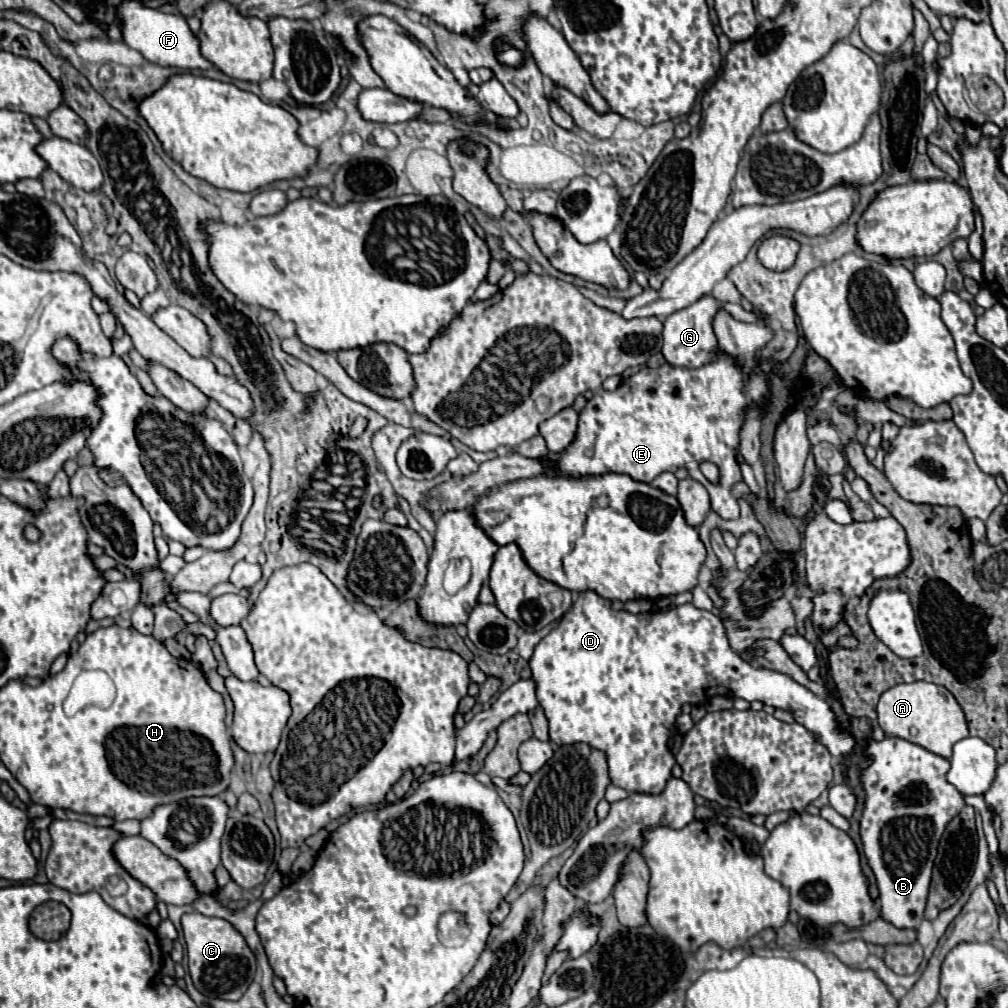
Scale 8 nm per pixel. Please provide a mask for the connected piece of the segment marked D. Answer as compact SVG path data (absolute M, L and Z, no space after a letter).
M594 590L580 592L558 626L536 646L530 658L530 670L536 684L536 698L550 724L550 742L556 746L584 742L590 748L604 752L612 784L626 792L660 794L664 790L666 782L672 778L672 766L676 764L676 758L668 748L668 740L676 734L676 718L682 712L682 706L704 706L710 698L720 694L744 698L748 702L760 700L762 704L792 712L794 720L806 726L836 758L850 754L854 746L854 738L838 730L834 712L824 698L816 696L788 674L752 666L730 648L722 618L692 604L630 614L626 610L614 610L612 602Z

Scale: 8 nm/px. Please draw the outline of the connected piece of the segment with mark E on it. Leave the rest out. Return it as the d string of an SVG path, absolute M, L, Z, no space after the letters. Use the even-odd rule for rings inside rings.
M718 348L716 360L700 366L700 368L686 368L674 370L674 366L658 366L648 368L642 366L636 374L628 380L622 380L618 390L606 392L596 390L594 398L588 400L586 408L578 420L578 434L576 440L562 452L562 454L548 454L548 458L558 458L562 462L562 470L558 474L568 476L598 476L606 472L628 474L638 482L650 484L662 472L676 472L678 468L688 468L690 476L698 480L710 494L712 510L722 518L738 518L740 508L738 500L732 494L732 486L742 482L740 464L736 460L740 448L740 428L744 424L744 410L758 406L762 408L764 398L768 396L768 376L778 366L774 358L760 358L756 354L756 366L750 372L742 370L742 364L724 350ZM700 462L712 462L720 468L720 484L710 484L704 474L700 472Z

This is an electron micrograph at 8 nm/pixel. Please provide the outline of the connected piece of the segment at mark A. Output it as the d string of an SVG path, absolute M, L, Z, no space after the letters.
M930 682L898 684L886 690L880 696L876 710L878 710L878 724L886 734L914 742L942 758L950 758L952 746L968 736L966 718L956 698L946 688L940 688Z

